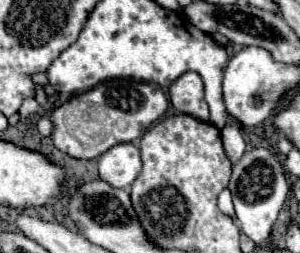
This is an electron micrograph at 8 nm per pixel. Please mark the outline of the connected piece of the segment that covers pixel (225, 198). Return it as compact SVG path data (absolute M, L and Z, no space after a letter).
M225 189L225 191L219 195L218 206L223 213L227 213L227 215L233 219L236 218L233 203L231 203L231 193L229 193L229 189Z

